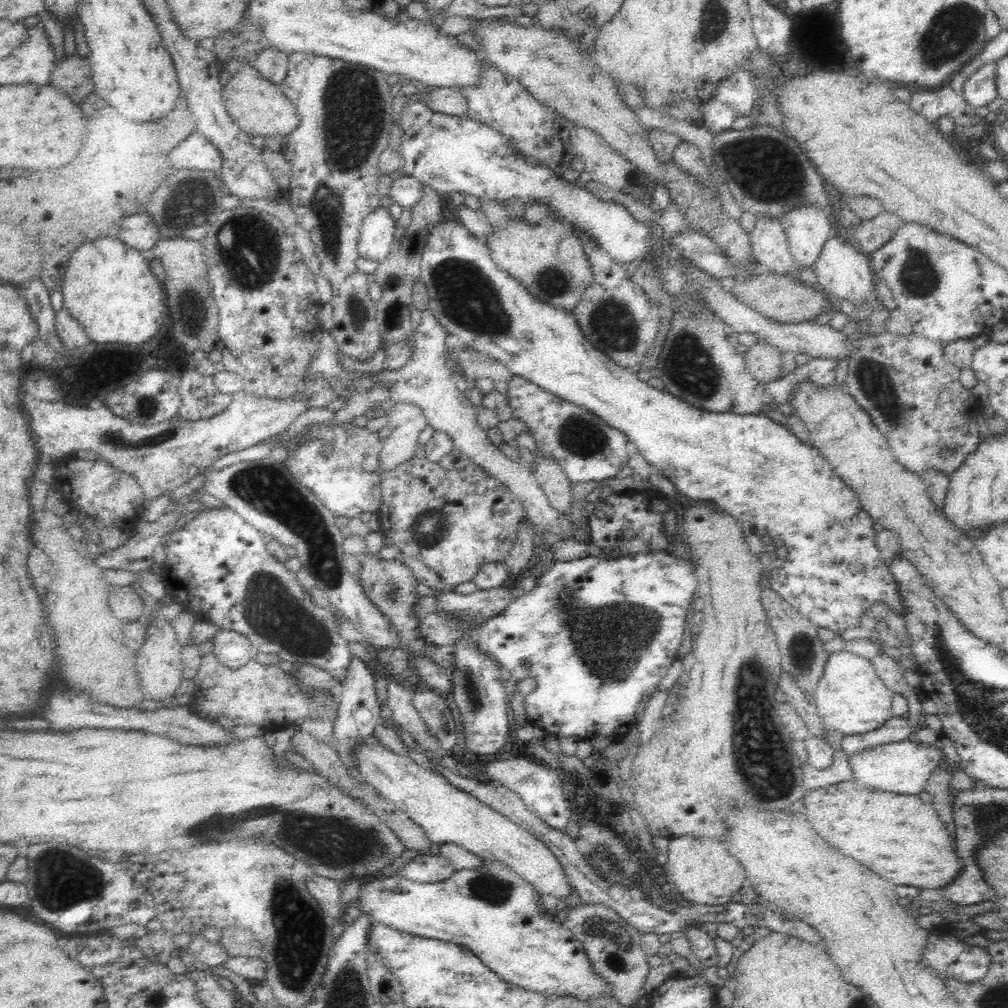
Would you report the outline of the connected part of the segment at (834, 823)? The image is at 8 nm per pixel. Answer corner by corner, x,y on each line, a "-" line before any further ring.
840,782
836,786
810,790
804,796
804,802
808,822
832,848
838,848
846,856
852,856
860,864
872,868
882,878
898,886
916,886
922,890
944,888
954,882
954,878
958,878
964,868
964,862
956,856
956,848
950,842
950,834
942,824
940,816
936,814
934,806
922,802
918,796
876,792
862,786
860,782

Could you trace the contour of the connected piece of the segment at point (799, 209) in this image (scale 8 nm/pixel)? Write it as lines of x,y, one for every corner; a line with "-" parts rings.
817,204
796,206
780,219
792,259
801,266
812,269
820,257
824,244
832,236
832,216

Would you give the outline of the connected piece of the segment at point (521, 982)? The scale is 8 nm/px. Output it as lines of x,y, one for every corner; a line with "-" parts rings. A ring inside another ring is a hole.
483,859
481,869
459,870
446,881
435,884
419,884
391,871
386,872
364,880
356,894
360,912
368,916
374,924
391,926
417,937
435,938
462,945
478,956
488,968
504,979
504,982
545,996
575,996
585,1003
588,998
598,998
602,993
605,998
615,998
614,992
610,992
612,986
608,981
594,972
583,942
574,937
574,933
562,919
540,909
538,902
541,897
543,896
532,884
525,882
510,867
490,859

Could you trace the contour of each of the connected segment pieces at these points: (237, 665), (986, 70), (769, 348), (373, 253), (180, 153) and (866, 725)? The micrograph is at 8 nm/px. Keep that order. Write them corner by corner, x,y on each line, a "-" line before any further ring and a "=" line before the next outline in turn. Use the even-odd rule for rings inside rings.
220,630
210,643
217,660
228,669
240,669
248,665
258,654
248,637
235,631
=
990,62
970,74
964,83
963,93
970,107
974,109
987,107
994,98
998,97
996,64
=
760,340
760,344
752,344
748,352
745,346
742,356
745,358
747,372
752,378
765,385
780,378
782,352
778,347
=
377,206
363,220
357,250
363,259
383,262
396,244
394,238
396,223
389,208
=
194,132
180,142
172,152
170,160
178,168
190,168
218,174
222,168
222,155
202,134
=
845,650
828,658
820,682
816,684
814,697
821,718
818,729
854,736
877,730
892,718
893,692
878,678
870,660

